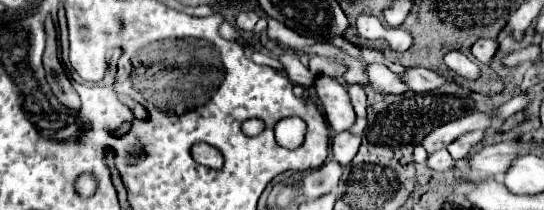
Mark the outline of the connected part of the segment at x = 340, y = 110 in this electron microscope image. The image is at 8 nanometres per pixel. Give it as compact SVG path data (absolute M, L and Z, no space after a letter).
M318 76L314 80L314 90L318 96L318 102L324 110L324 116L334 132L342 132L352 128L354 124L354 108L350 104L346 88L330 76Z

